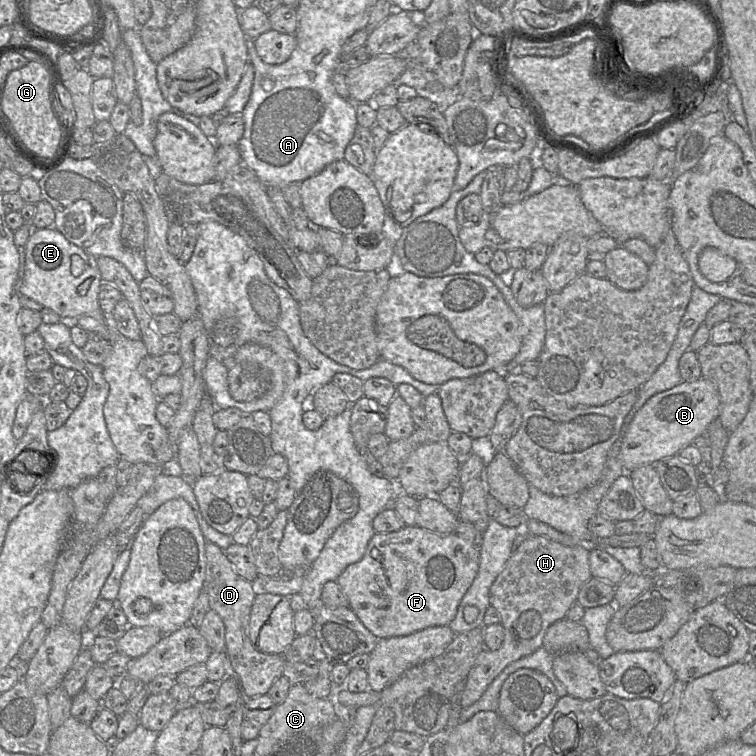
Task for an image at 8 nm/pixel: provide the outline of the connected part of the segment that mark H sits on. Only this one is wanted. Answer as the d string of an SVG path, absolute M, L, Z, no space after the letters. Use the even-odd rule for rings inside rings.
M527 535L518 543L502 572L490 588L490 606L497 609L504 628L504 639L499 649L484 649L477 657L465 683L461 706L466 708L480 699L492 681L511 663L528 656L543 646L548 628L557 620L566 618L572 605L577 601L580 588L592 578L590 552L582 546L565 546L542 536Z

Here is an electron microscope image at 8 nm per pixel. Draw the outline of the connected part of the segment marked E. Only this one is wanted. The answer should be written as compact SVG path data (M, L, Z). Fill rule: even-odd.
M54 226L33 229L26 245L24 273L18 276L18 292L49 308L61 317L61 321L73 322L80 316L90 316L111 325L111 316L104 315L98 302L102 282L101 273L95 261L84 249L71 243ZM86 279L93 281L86 294L80 295L78 286Z

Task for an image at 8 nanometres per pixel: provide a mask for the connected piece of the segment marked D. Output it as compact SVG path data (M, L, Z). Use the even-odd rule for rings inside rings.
M216 544L205 546L206 575L204 590L209 597L210 609L214 610L225 625L226 654L230 672L236 676L245 698L250 699L267 694L274 681L283 676L285 659L279 654L259 651L249 637L249 622L254 599L259 592L252 582L237 574L225 552Z

